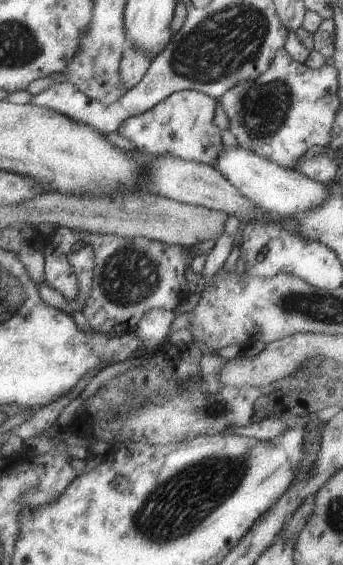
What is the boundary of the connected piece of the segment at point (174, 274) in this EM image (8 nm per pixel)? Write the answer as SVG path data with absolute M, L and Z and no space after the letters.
M88 233L84 241L95 251L92 298L84 308L92 329L106 335L137 333L144 316L155 309L178 310L194 294L188 270L194 264L190 247L140 237Z

